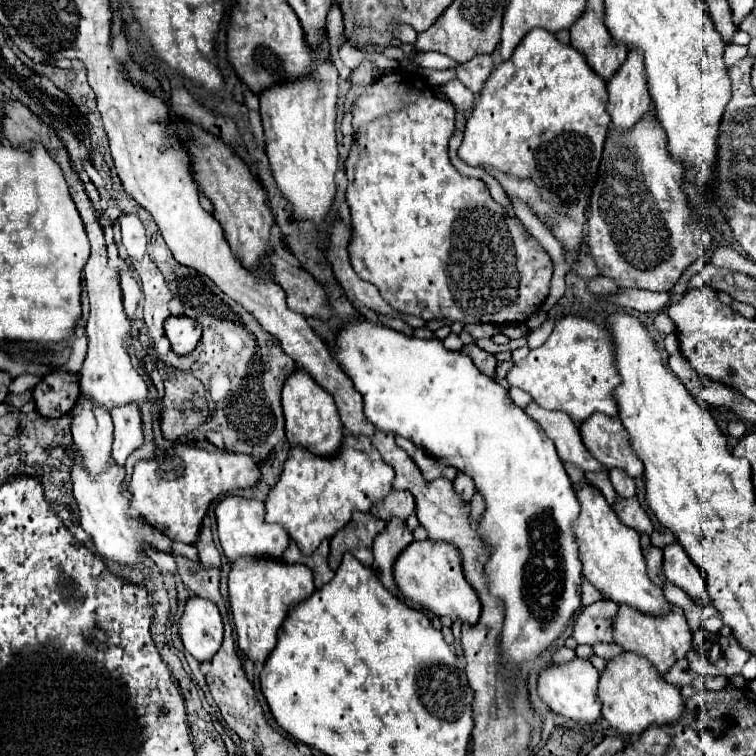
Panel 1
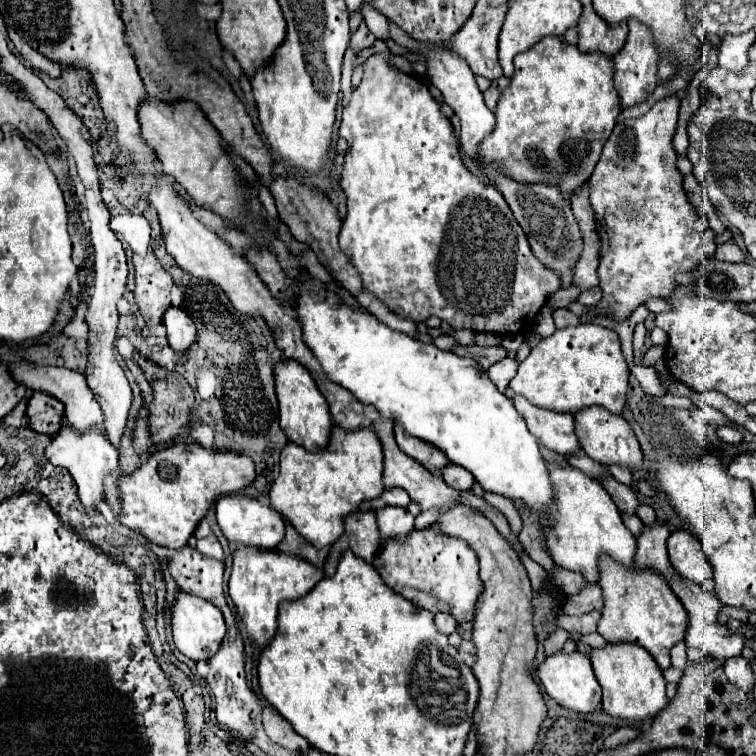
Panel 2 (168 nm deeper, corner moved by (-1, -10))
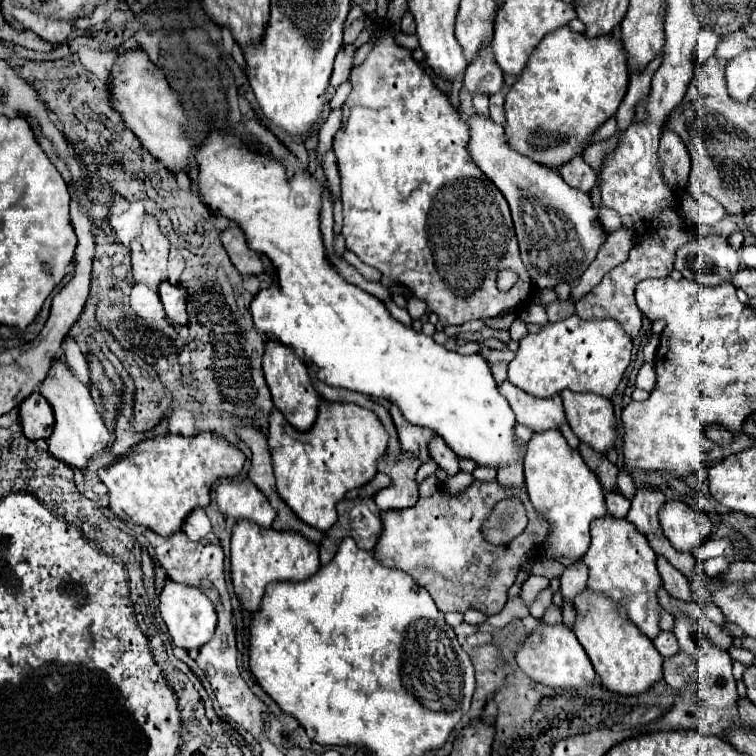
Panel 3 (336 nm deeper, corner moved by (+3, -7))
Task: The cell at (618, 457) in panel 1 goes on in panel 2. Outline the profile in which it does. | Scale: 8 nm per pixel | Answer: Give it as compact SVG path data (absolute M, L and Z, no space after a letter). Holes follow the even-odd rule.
M584 408L584 412L578 412L574 416L576 422L576 436L580 440L582 450L596 462L604 466L622 466L628 470L642 468L642 450L634 436L634 430L622 416L612 416L610 412L604 412L604 408Z

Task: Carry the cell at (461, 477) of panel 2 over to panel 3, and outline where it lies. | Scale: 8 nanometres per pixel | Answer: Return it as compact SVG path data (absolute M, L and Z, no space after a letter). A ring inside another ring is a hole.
M434 435L428 443L428 451L430 451L430 457L436 459L436 463L448 473L448 475L456 475L460 471L458 467L458 457L452 453L452 449L446 445L446 441L438 435Z

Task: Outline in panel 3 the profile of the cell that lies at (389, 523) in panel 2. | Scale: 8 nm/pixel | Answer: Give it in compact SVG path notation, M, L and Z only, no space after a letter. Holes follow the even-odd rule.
M400 451L396 457L384 453L378 461L378 471L386 473L392 483L374 495L374 501L382 511L406 509L412 507L412 501L418 501L420 485L416 483L416 471L420 465L422 461L414 453Z

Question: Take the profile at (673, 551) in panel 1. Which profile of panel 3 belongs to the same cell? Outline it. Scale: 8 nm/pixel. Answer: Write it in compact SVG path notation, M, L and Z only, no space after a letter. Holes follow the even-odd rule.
M666 501L658 513L662 533L678 551L690 551L712 537L712 521L704 513L696 513L682 501Z

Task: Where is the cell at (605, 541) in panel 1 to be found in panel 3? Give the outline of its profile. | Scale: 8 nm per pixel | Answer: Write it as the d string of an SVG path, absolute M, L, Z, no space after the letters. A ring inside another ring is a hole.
M558 429L532 433L524 457L524 477L532 505L548 519L550 537L544 543L544 557L580 559L590 545L590 523L604 517L606 503L598 477L588 469L576 449L572 449Z

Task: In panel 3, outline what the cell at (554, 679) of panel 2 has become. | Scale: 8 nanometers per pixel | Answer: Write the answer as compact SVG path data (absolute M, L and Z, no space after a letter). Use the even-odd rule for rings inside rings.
M540 621L540 625L532 633L526 635L524 643L518 647L514 657L516 657L518 667L528 677L532 677L534 681L538 681L542 685L550 685L550 687L580 689L580 687L594 683L594 677L596 677L586 651L578 643L574 631L570 627L566 627L564 623L546 625L544 621Z

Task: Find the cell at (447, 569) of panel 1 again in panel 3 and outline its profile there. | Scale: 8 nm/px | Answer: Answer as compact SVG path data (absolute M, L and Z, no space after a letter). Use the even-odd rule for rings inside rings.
M472 481L472 485L460 493L434 493L426 499L418 499L408 509L380 511L384 531L374 547L374 557L386 565L396 567L414 577L414 581L430 591L438 607L446 611L468 611L480 609L486 615L496 615L504 609L508 600L508 590L518 575L520 565L528 557L538 553L540 541L546 541L550 533L548 521L534 509L528 499L526 487L504 489L494 481ZM518 493L528 509L528 527L510 545L496 547L482 539L482 523L492 511L492 507L504 499ZM438 573L438 575L434 575ZM454 607L454 609L452 609Z

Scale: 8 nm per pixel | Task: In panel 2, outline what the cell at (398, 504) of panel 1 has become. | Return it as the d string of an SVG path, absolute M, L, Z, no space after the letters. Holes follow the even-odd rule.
M388 488L380 498L376 498L376 500L372 500L370 502L372 504L372 510L380 510L380 508L384 508L384 506L400 506L400 508L408 508L408 504L410 504L410 498L408 498L408 494L400 488Z

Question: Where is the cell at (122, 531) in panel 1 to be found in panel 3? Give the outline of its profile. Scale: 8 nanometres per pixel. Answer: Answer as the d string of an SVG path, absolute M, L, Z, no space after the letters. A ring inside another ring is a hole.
M54 357L50 373L40 385L40 393L52 405L54 419L56 419L54 433L48 439L50 455L56 457L58 461L64 461L66 465L86 469L90 457L94 453L100 453L102 449L106 449L108 443L110 443L110 433L108 433L108 429L102 421L102 415L98 411L92 395L90 395L90 389L72 375L72 371L68 369L66 363L60 363Z

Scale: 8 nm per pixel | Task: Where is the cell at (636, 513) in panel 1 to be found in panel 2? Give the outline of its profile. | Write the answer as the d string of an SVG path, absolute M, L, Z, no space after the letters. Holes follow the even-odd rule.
M604 474L602 486L604 486L604 490L610 494L610 498L612 498L614 504L616 504L616 508L618 508L622 514L636 514L636 508L640 506L640 502L638 502L638 498L636 498L636 492L634 492L630 486L624 486L624 484L616 482L610 474Z

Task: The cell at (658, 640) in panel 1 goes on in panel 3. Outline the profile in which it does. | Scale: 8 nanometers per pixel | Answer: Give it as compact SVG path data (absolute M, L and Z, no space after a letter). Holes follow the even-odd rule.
M604 515L592 521L592 543L582 561L590 571L588 589L602 591L610 599L614 599L616 605L626 609L628 617L640 627L640 631L654 639L660 633L660 605L656 599L656 589L662 587L662 579L656 571L656 553L648 545L648 539L642 537L642 533L636 527L632 527L630 521Z

